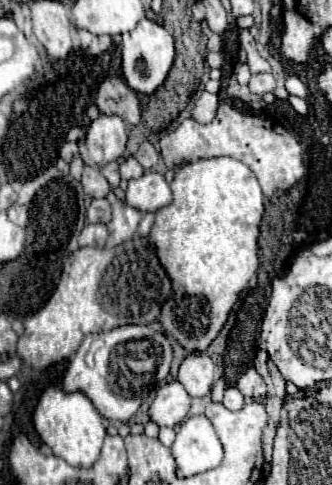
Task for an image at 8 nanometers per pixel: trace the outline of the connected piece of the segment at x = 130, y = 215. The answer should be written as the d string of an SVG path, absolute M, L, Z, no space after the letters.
M113 192L107 196L107 200L111 202L111 208L113 208L113 218L107 224L109 228L107 246L115 246L115 244L121 244L123 240L129 240L137 232L143 212L129 206L125 200L119 200Z

